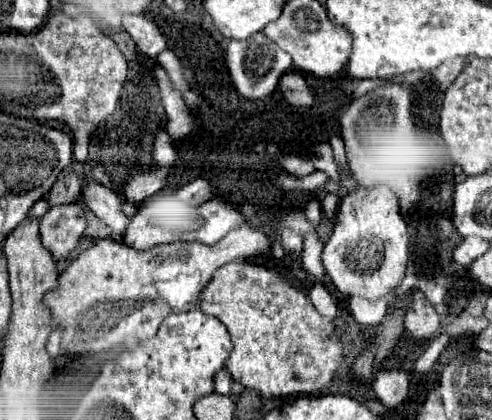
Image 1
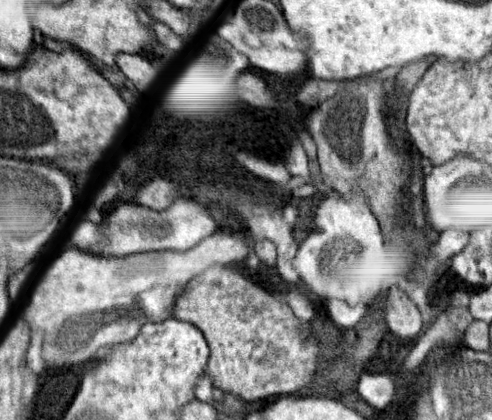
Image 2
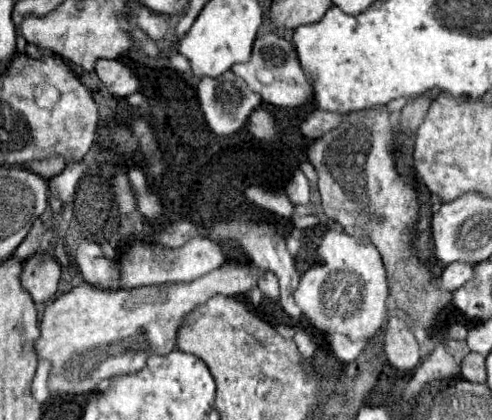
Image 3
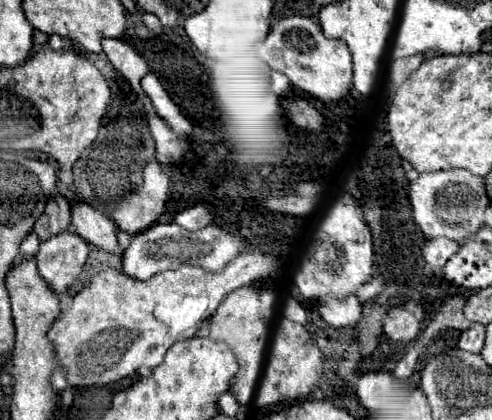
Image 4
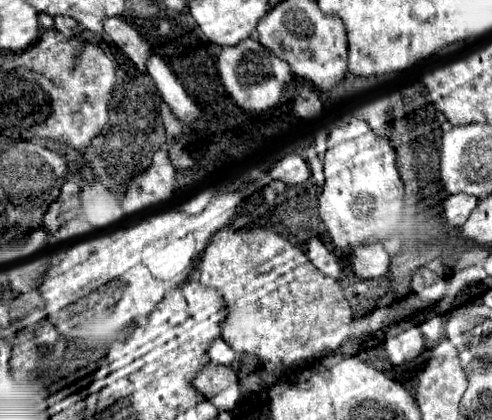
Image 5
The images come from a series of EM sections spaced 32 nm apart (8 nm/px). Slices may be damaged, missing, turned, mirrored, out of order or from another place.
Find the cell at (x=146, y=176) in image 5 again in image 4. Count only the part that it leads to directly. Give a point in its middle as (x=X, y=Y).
(x=139, y=209)

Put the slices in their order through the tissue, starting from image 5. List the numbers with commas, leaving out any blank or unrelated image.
5, 4, 1, 2, 3

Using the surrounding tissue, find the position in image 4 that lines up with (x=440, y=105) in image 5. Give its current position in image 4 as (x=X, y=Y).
(x=405, y=155)

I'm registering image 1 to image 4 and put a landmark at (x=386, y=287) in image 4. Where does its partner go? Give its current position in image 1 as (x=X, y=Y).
(x=412, y=284)

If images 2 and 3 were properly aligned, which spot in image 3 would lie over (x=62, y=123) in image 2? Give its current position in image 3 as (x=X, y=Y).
(x=40, y=129)

